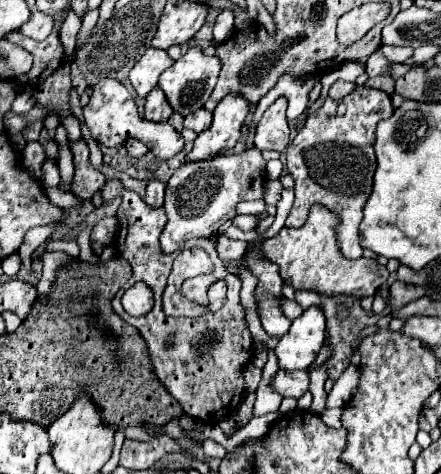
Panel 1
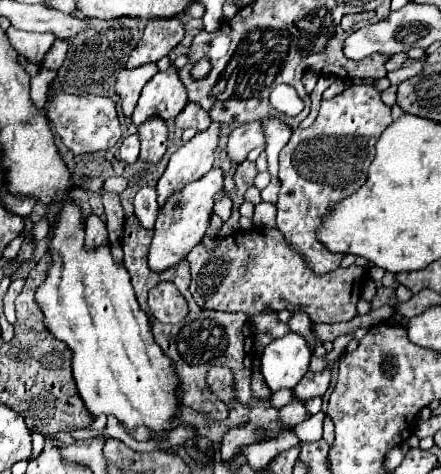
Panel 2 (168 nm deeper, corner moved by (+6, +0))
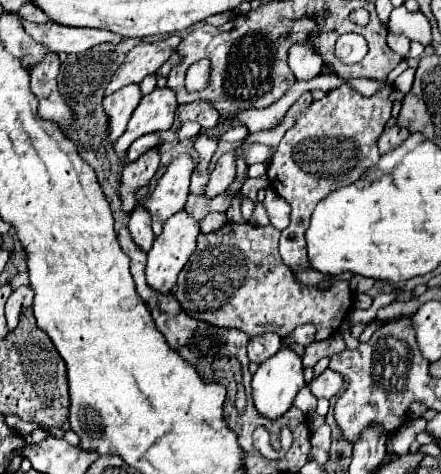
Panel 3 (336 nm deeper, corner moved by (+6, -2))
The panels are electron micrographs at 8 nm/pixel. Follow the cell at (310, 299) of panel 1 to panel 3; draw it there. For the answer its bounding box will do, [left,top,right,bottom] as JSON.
[308,368,344,398]

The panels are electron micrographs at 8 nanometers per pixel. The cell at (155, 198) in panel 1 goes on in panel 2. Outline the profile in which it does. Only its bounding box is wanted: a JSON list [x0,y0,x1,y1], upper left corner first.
[134,186,158,228]

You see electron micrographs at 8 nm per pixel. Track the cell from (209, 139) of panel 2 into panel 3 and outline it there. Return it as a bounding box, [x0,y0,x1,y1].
[144,154,196,236]

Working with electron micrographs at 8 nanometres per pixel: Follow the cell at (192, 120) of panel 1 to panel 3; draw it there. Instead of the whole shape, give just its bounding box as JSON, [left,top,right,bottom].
[178,102,218,128]

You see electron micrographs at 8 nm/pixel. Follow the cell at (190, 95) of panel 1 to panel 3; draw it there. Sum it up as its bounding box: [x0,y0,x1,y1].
[114,88,178,162]

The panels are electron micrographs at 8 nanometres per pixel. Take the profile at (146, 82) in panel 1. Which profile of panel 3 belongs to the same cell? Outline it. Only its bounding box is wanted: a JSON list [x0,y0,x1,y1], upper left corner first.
[102,84,142,142]

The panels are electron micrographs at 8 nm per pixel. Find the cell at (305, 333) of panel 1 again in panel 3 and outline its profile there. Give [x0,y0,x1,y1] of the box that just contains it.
[252,348,306,420]

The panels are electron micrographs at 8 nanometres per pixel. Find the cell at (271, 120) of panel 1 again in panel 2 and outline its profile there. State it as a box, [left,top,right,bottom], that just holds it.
[228,120,266,162]

